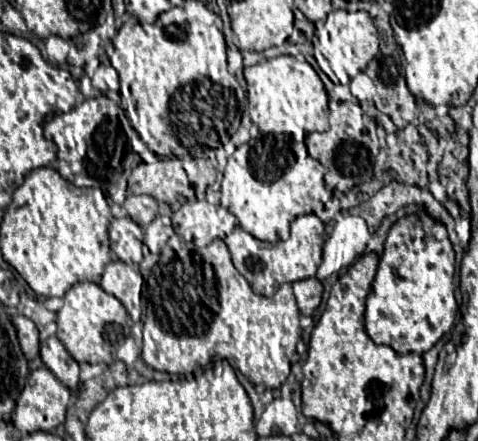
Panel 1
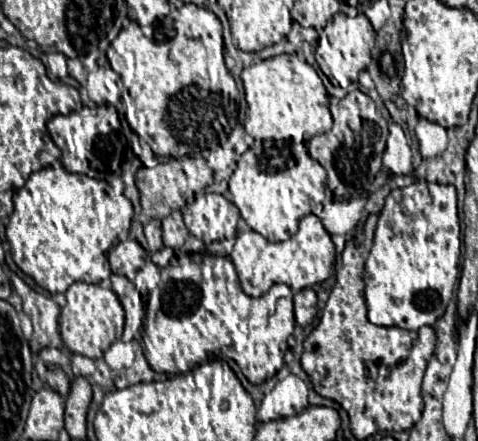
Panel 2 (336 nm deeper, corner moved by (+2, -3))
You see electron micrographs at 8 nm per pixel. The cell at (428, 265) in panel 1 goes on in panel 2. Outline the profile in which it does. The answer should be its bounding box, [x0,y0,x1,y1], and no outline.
[363,182,461,330]

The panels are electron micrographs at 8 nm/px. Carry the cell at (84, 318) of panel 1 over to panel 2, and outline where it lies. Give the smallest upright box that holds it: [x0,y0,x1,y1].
[59,282,125,358]

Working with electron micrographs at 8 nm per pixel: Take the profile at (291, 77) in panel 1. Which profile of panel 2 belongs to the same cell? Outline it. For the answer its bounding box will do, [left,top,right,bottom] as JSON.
[241,54,333,142]

